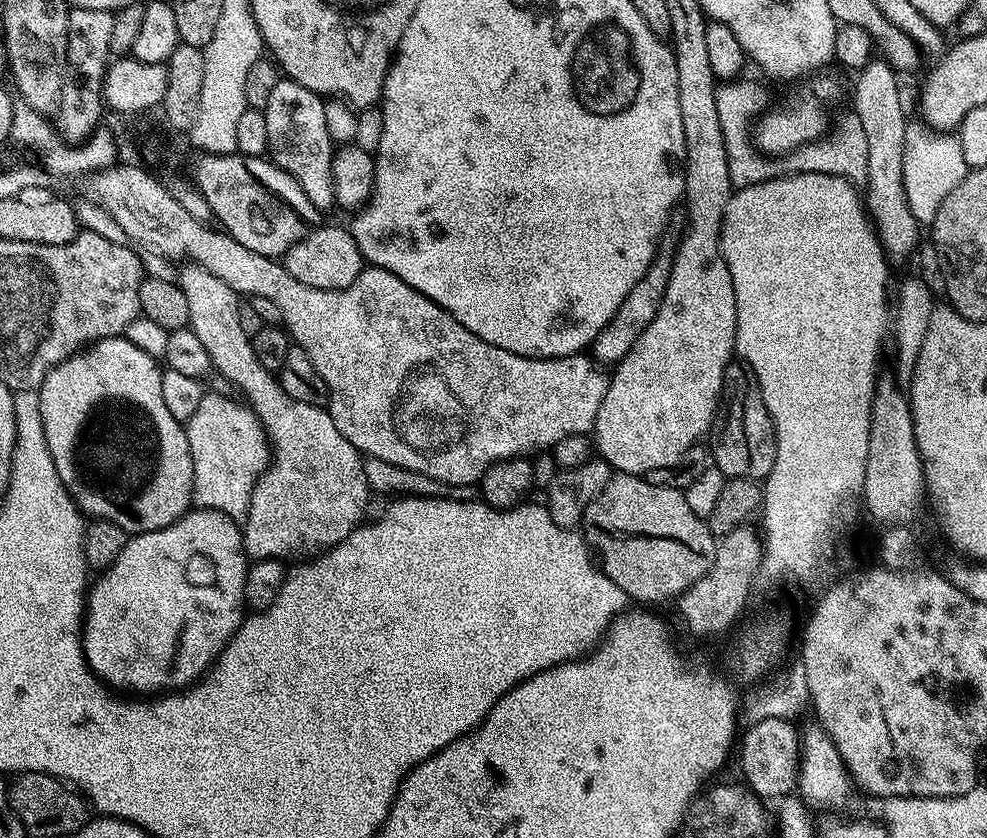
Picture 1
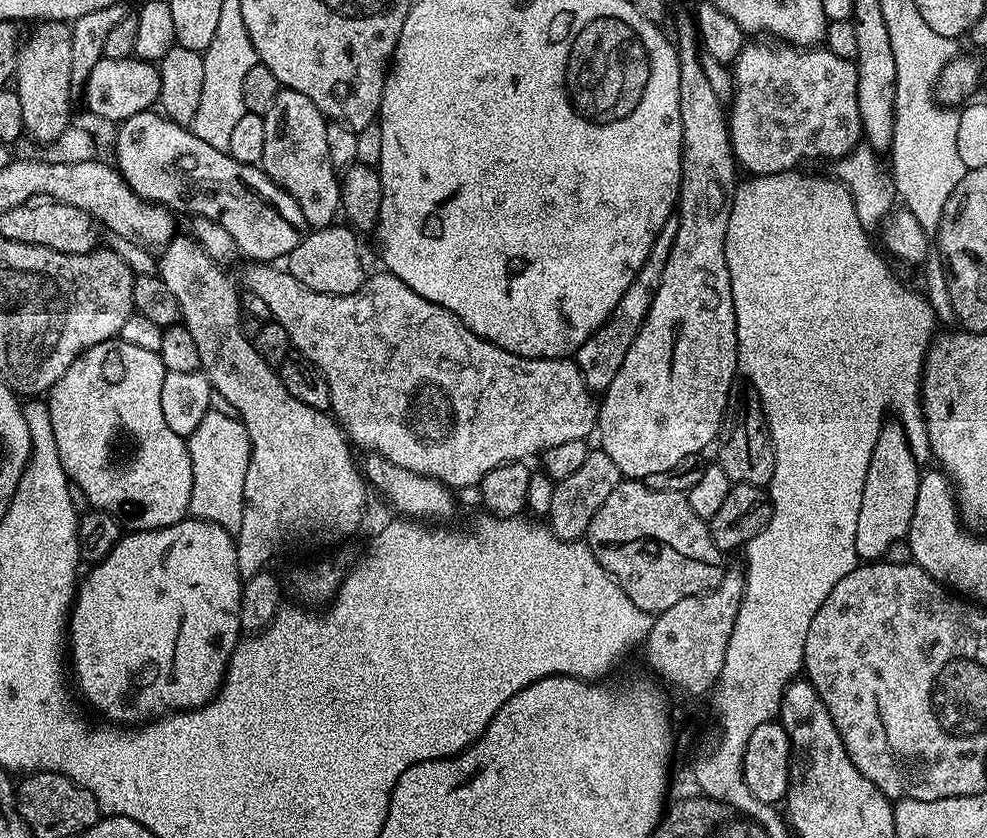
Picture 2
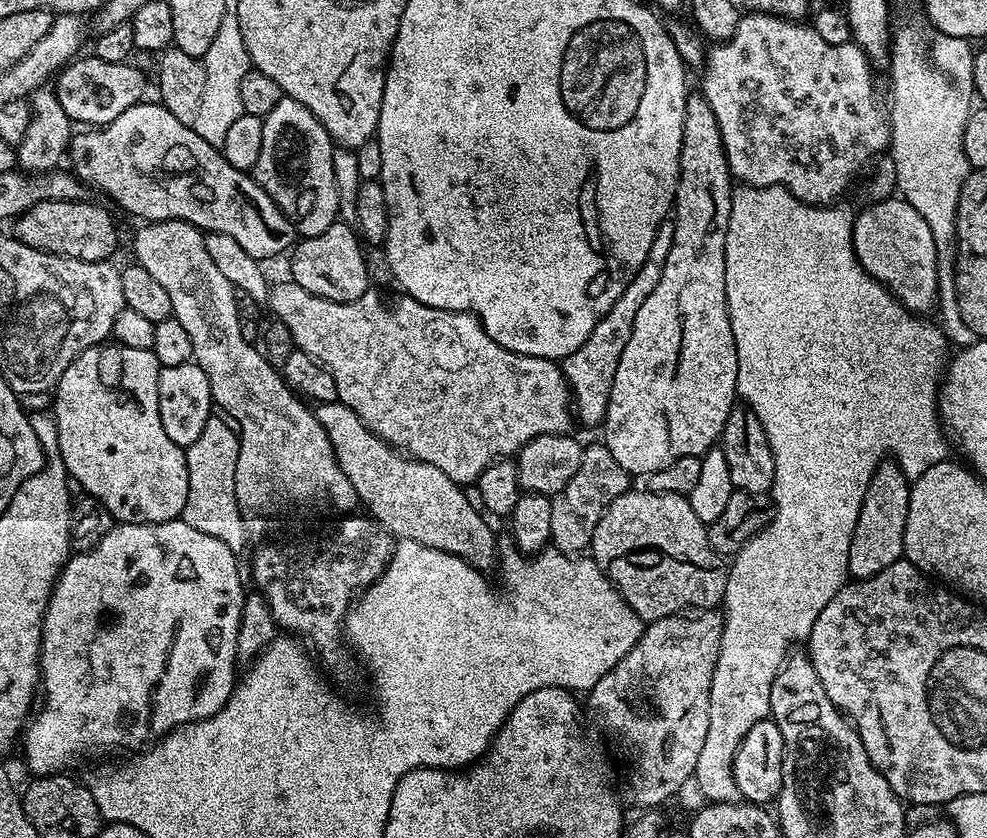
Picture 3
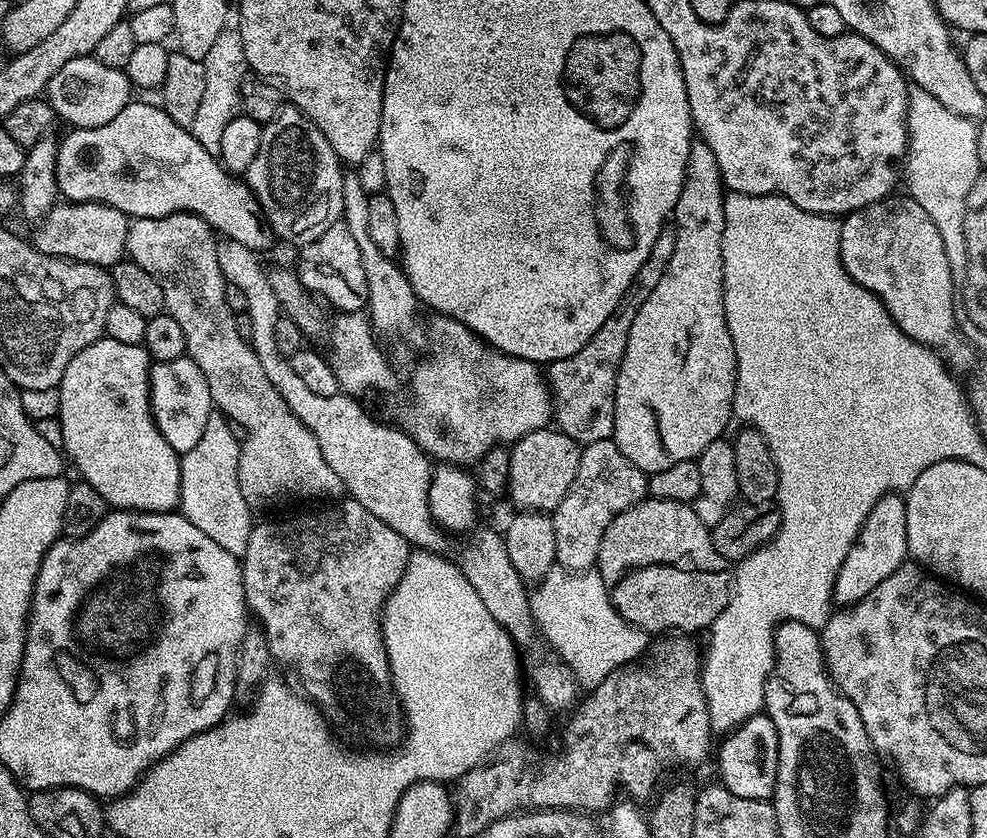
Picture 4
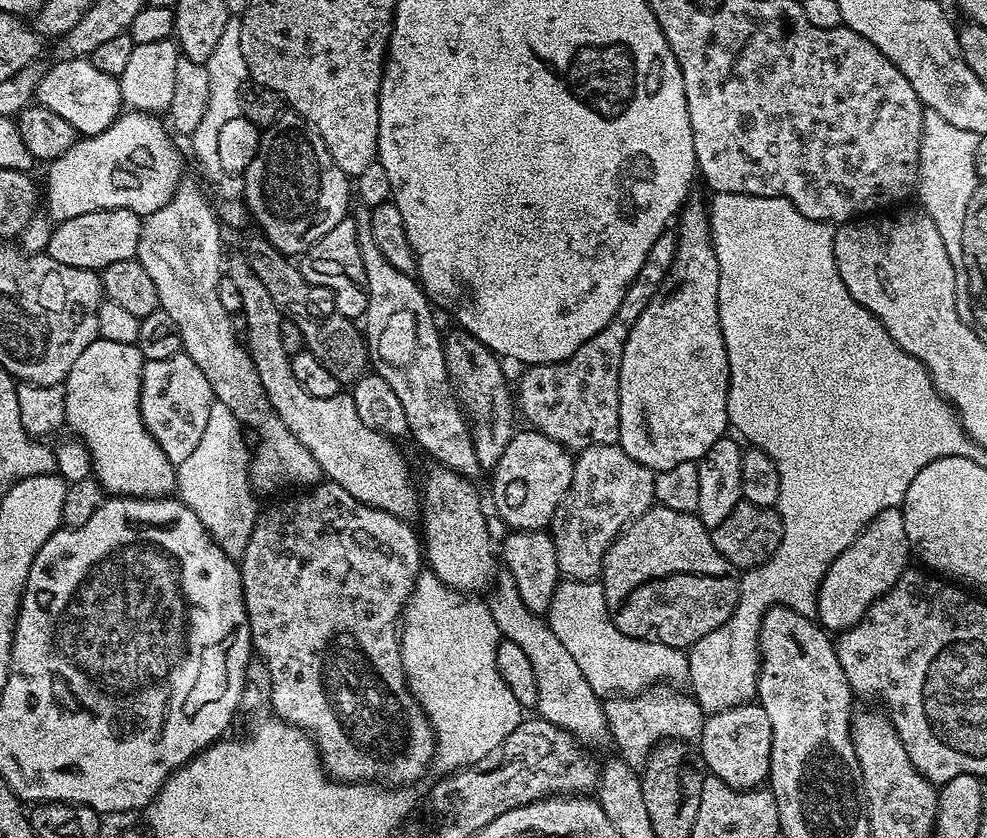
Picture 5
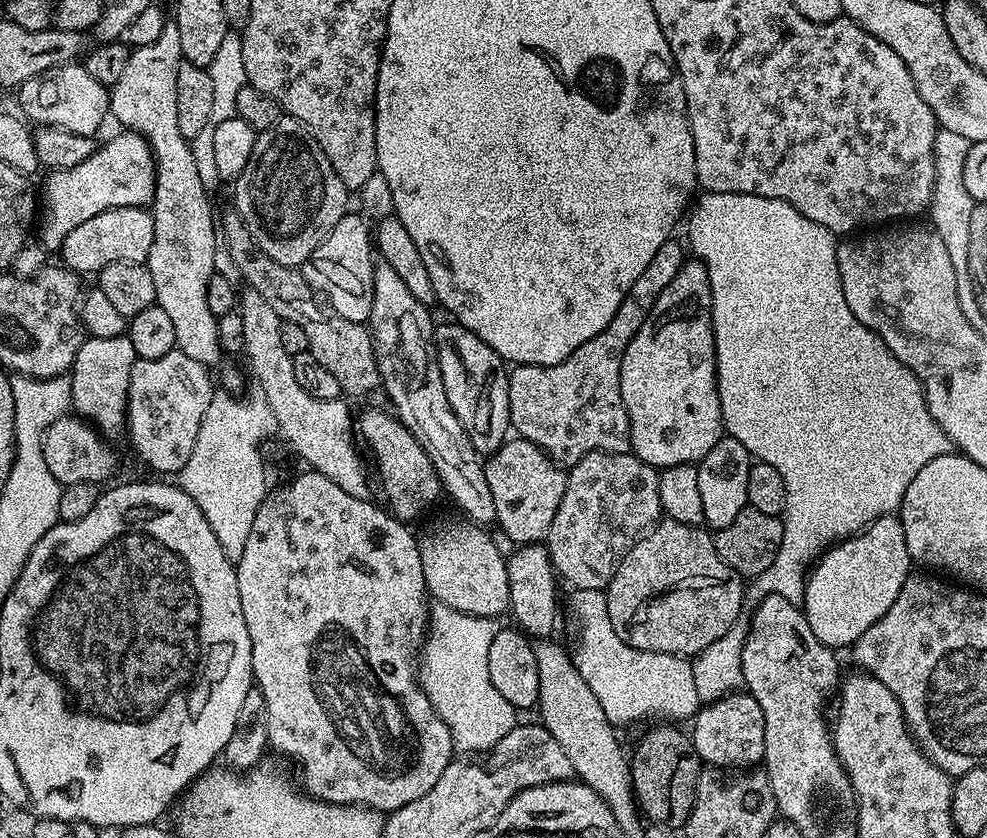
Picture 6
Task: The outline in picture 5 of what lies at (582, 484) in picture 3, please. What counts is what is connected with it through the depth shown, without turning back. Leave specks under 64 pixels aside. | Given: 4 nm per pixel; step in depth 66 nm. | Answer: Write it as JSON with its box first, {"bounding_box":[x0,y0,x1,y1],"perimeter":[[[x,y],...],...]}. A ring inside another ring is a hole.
{"bounding_box":[550,444,656,580],"perimeter":[[[619,444],[581,448],[575,462],[570,490],[566,490],[558,506],[550,535],[558,554],[561,577],[596,580],[604,567],[604,556],[616,537],[654,507],[656,473],[642,466],[642,462],[634,462]]]}

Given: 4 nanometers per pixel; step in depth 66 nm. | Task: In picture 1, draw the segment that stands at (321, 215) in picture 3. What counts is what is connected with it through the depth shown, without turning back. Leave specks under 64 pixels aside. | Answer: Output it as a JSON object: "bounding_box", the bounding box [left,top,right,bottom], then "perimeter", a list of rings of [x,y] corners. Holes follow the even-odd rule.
{"bounding_box":[263,78,334,210],"perimeter":[[[282,78],[278,86],[270,93],[270,102],[263,108],[266,118],[267,155],[273,164],[278,165],[286,174],[298,182],[314,202],[314,206],[321,210],[333,207],[332,199],[332,154],[334,145],[330,134],[326,130],[326,110],[324,100],[317,92],[306,90],[306,86],[298,86],[298,82]]]}

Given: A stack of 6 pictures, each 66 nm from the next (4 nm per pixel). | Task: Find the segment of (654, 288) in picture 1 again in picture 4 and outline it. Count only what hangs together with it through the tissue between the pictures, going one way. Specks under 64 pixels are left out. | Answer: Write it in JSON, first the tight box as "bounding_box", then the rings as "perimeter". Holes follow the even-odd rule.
{"bounding_box":[546,226,675,446],"perimeter":[[[665,226],[660,229],[658,242],[654,242],[654,250],[650,250],[650,258],[642,262],[642,270],[634,278],[632,285],[623,301],[598,326],[598,334],[565,360],[554,360],[546,368],[548,391],[552,393],[552,411],[554,424],[559,431],[574,438],[576,443],[583,446],[590,442],[602,442],[612,438],[614,430],[614,394],[618,382],[618,370],[622,366],[622,354],[626,354],[626,342],[630,338],[630,326],[634,322],[634,314],[642,306],[642,302],[658,286],[666,266],[670,262],[670,254],[674,254],[675,231]]]}

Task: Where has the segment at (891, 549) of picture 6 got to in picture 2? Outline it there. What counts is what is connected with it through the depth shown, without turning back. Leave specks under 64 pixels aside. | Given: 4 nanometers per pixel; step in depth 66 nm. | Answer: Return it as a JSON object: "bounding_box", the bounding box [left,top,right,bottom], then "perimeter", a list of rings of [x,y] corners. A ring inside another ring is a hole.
{"bounding_box":[854,422,921,562],"perimeter":[[[886,422],[880,428],[878,442],[874,442],[874,454],[870,454],[870,462],[866,470],[866,482],[862,486],[862,502],[858,506],[854,546],[856,547],[856,555],[861,561],[876,562],[881,558],[887,557],[884,555],[899,540],[901,543],[907,537],[910,518],[914,518],[914,502],[918,498],[918,486],[920,485],[921,475],[921,465],[910,450],[903,428],[897,423]]]}

